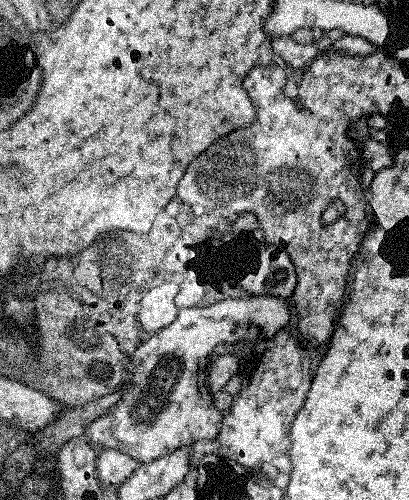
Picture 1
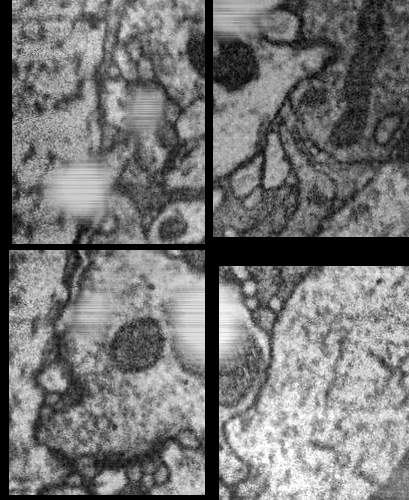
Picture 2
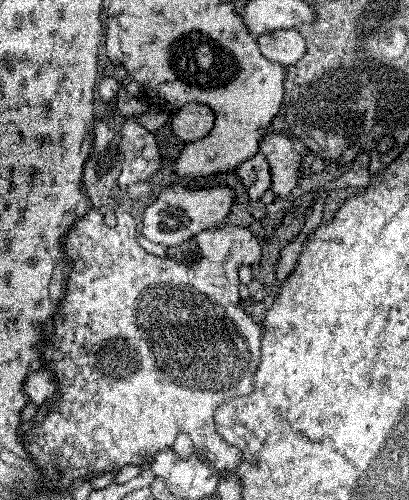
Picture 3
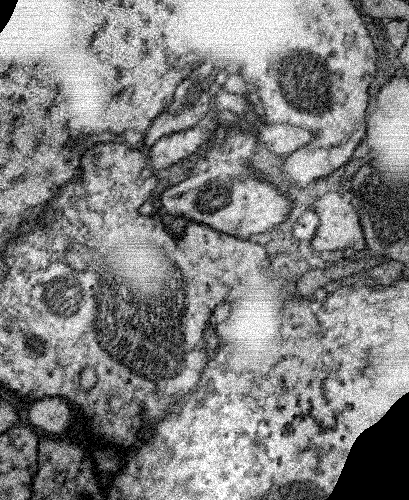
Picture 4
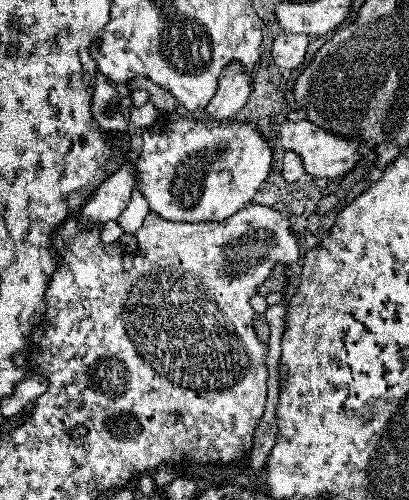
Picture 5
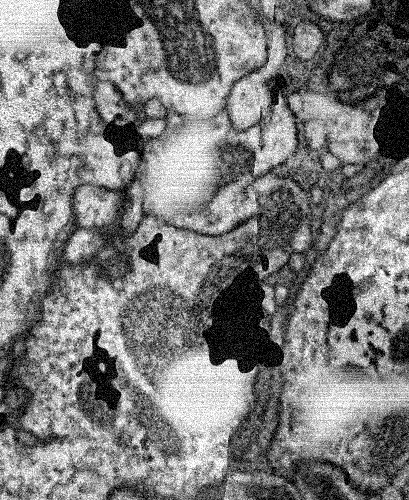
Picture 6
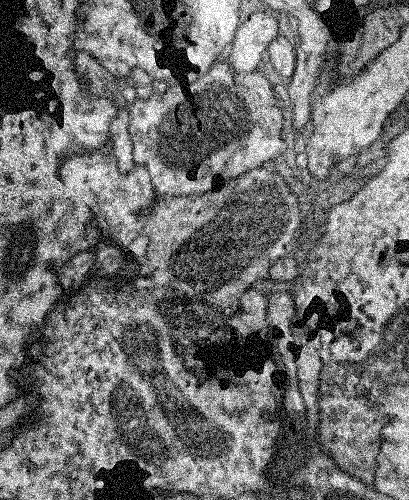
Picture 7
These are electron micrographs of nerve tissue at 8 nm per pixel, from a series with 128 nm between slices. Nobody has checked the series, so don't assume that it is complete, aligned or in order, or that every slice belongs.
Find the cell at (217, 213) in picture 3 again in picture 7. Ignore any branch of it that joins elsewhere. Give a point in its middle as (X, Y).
(193, 138)

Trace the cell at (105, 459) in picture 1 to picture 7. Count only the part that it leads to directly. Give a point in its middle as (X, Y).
(283, 56)

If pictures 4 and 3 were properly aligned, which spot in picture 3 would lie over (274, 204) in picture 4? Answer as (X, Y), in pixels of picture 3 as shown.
(237, 173)

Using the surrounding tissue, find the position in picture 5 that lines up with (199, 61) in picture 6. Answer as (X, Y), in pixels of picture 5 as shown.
(191, 41)

